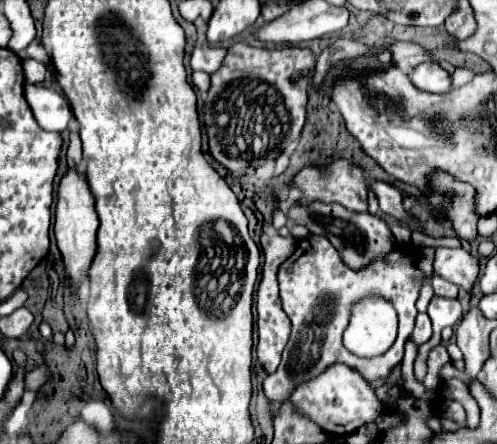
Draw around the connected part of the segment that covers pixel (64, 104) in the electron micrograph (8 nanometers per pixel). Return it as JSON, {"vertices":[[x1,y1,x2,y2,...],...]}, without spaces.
{"vertices":[[25,85,25,97,41,129,63,133,71,119,71,107,63,93,41,85]]}

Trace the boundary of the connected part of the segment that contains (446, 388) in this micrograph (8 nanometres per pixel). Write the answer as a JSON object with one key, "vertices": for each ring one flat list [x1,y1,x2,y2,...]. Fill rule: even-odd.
{"vertices":[[449,379,443,383,443,395,447,399,459,401,465,411,467,411,467,427,477,427,479,425,479,405,477,401,471,397,469,389,465,387,465,383,461,379]]}

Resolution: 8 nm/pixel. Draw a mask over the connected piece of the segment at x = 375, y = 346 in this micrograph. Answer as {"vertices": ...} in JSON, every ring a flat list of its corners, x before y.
{"vertices":[[365,299,353,307,343,345,359,357,383,355,397,337,397,313,383,299]]}

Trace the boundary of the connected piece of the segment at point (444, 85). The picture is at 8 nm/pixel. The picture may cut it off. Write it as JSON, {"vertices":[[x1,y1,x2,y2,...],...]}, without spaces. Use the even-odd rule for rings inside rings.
{"vertices":[[429,61,423,65,417,65,411,73,411,83,421,89,421,91,429,91,429,93,445,93,451,89,451,77,443,67,437,67,437,63]]}

